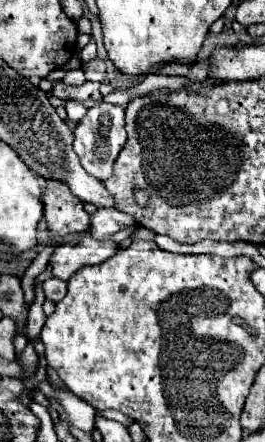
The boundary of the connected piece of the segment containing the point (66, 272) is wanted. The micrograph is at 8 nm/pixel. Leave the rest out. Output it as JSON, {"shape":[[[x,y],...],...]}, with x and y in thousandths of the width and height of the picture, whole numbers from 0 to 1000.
{"shape":[[[340,525],[294,529],[287,543],[234,552],[189,579],[181,602],[196,606],[196,624],[226,633],[257,633],[287,611],[340,597],[385,597],[392,588],[423,584],[445,552],[408,543],[355,543]]]}

